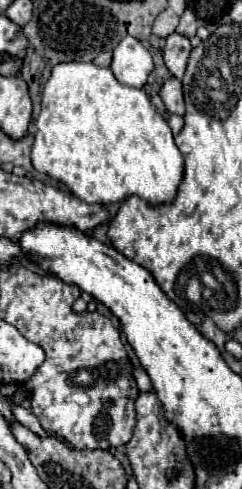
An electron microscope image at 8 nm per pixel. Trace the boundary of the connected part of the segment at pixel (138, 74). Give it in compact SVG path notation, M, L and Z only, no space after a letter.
M126 36L112 52L110 70L114 72L116 80L126 86L142 88L152 68L154 68L154 62L148 48L142 46L142 42L138 42L132 36Z

